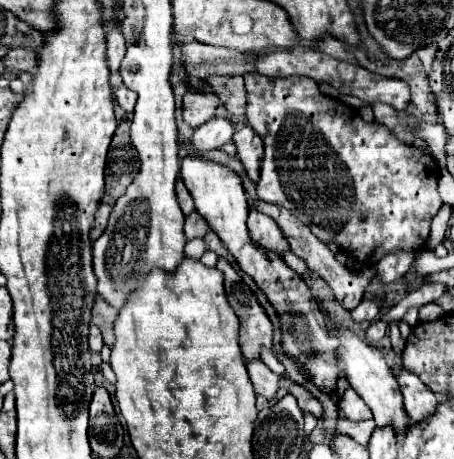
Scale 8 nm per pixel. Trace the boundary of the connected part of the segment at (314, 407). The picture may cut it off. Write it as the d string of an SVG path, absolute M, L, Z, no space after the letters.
M290 384L288 394L292 394L292 396L296 398L296 402L298 402L298 406L300 406L302 412L312 414L314 418L320 418L320 416L322 416L322 406L320 406L320 402L318 402L316 398L312 398L312 394L310 394L308 390L304 390L302 386Z

